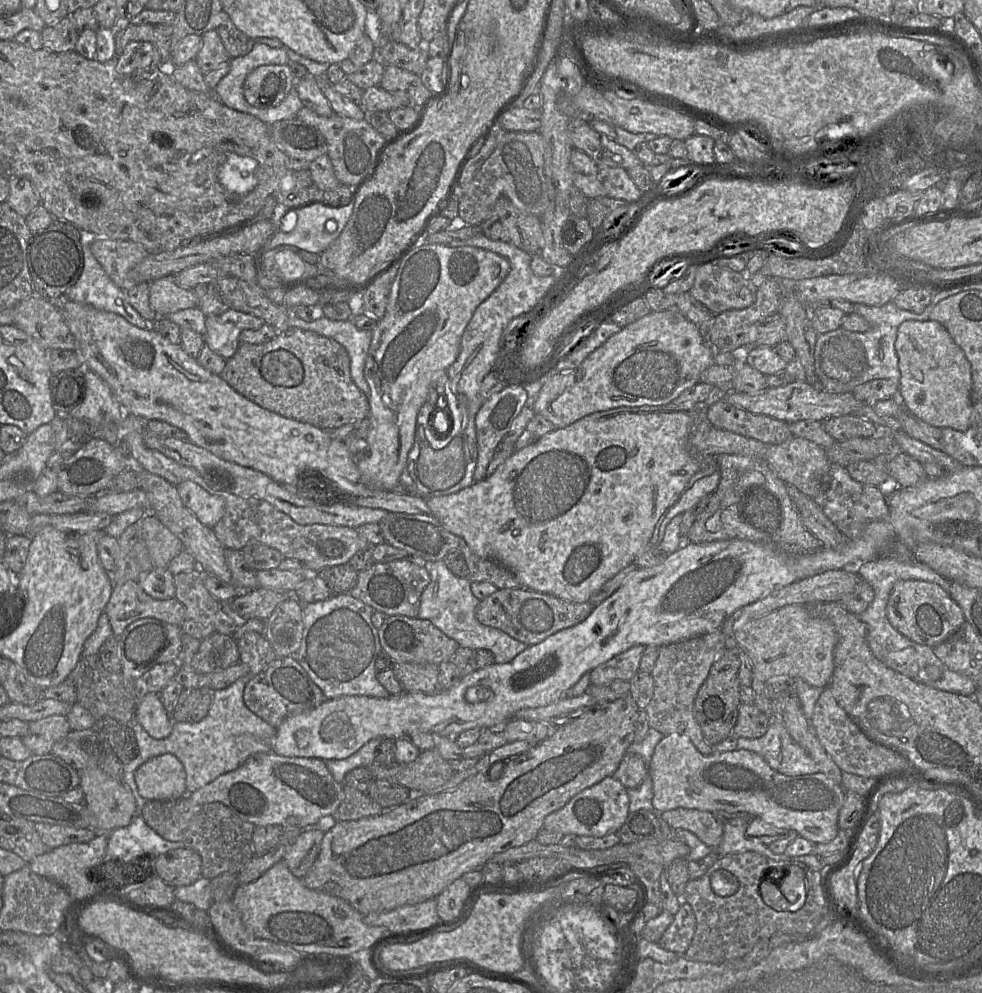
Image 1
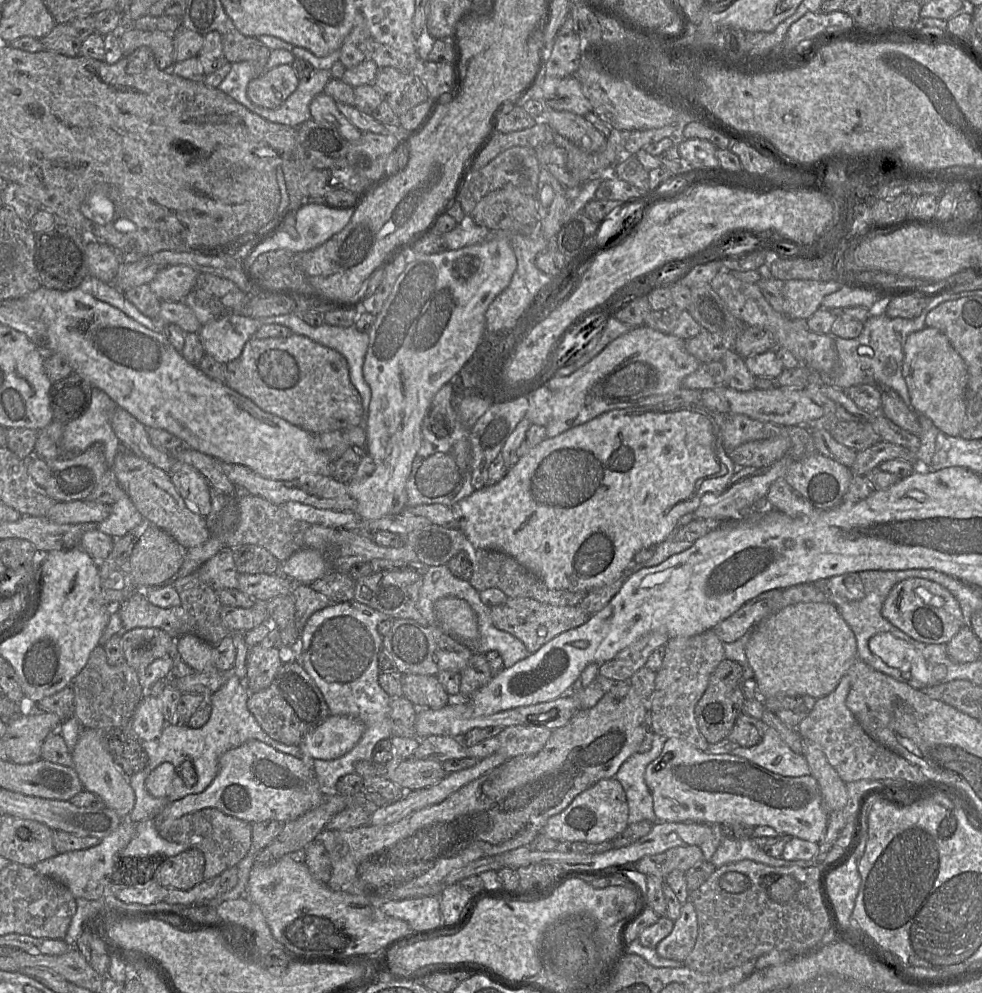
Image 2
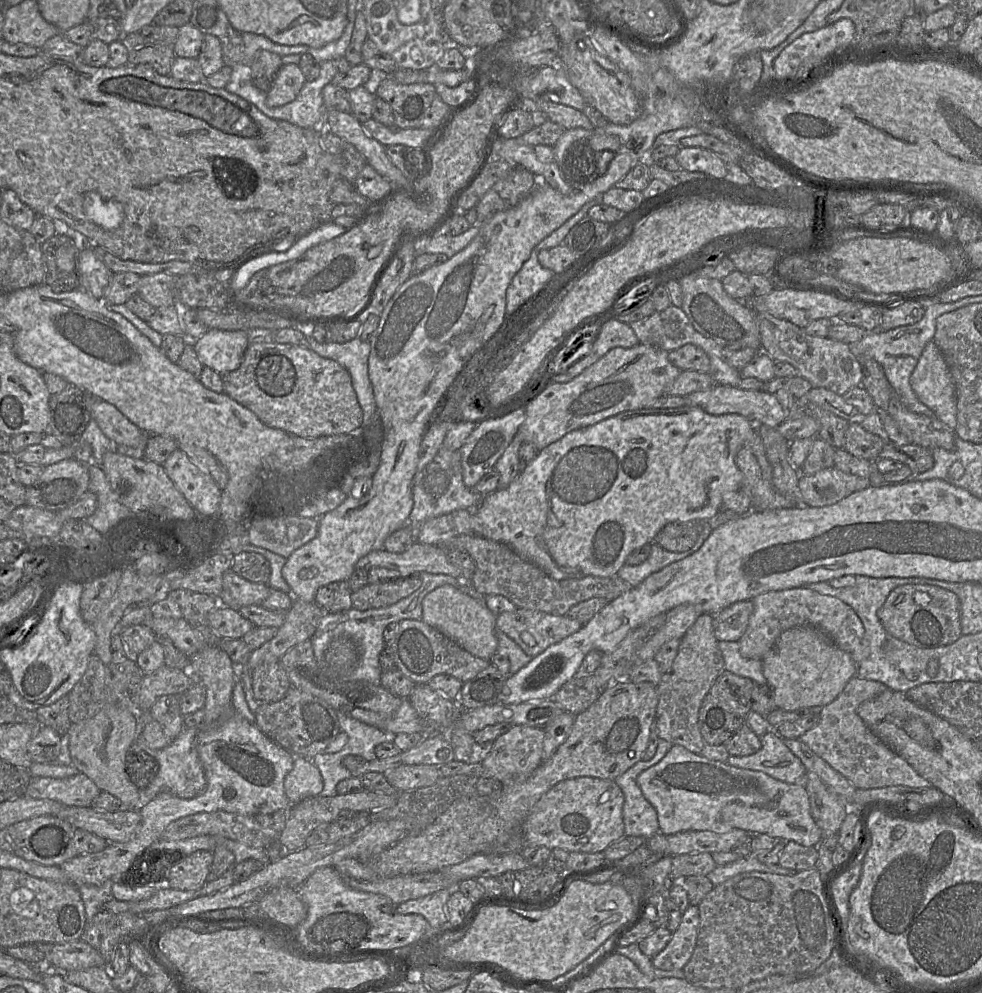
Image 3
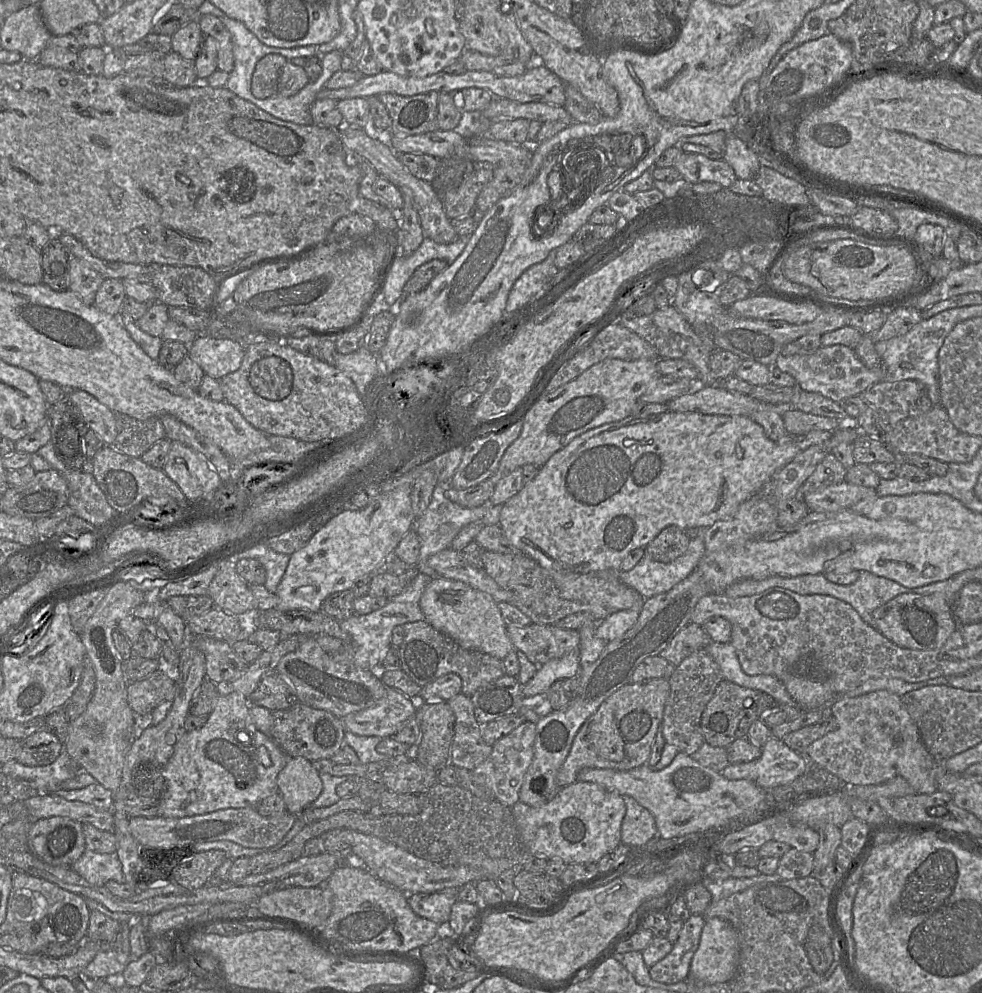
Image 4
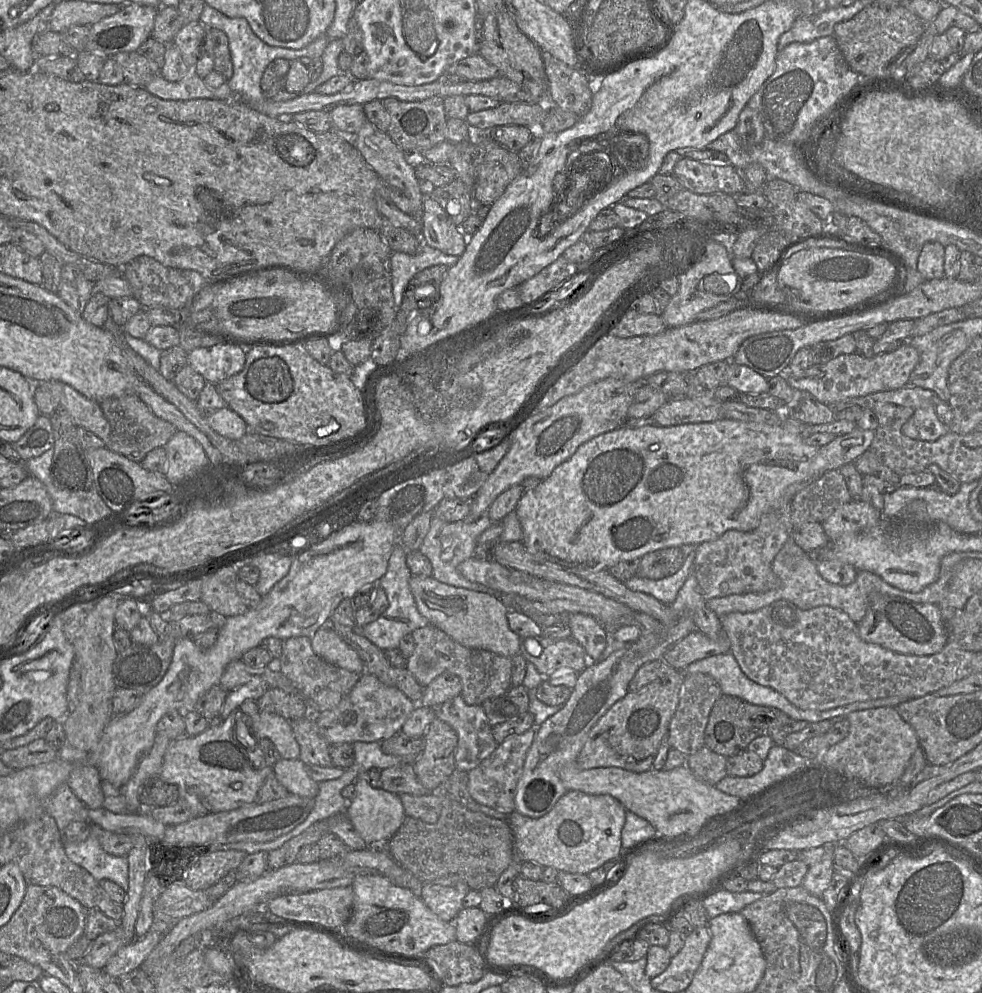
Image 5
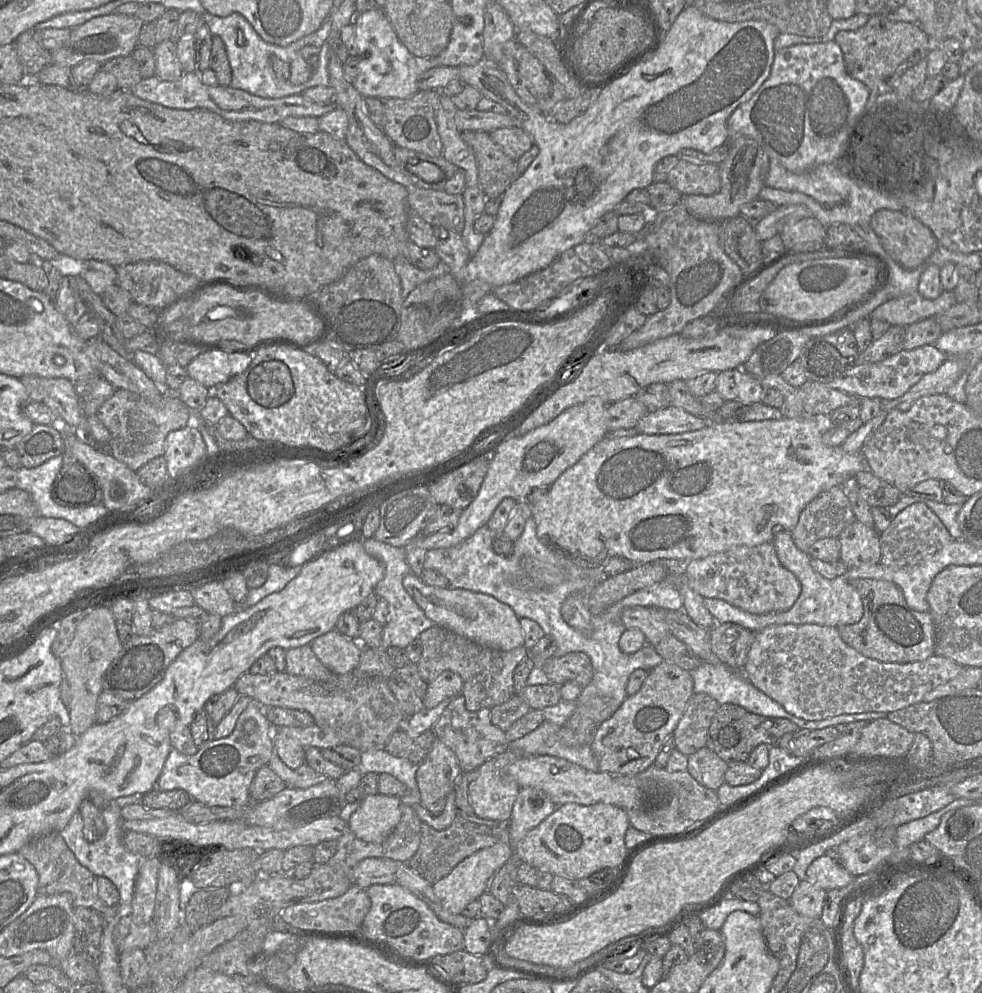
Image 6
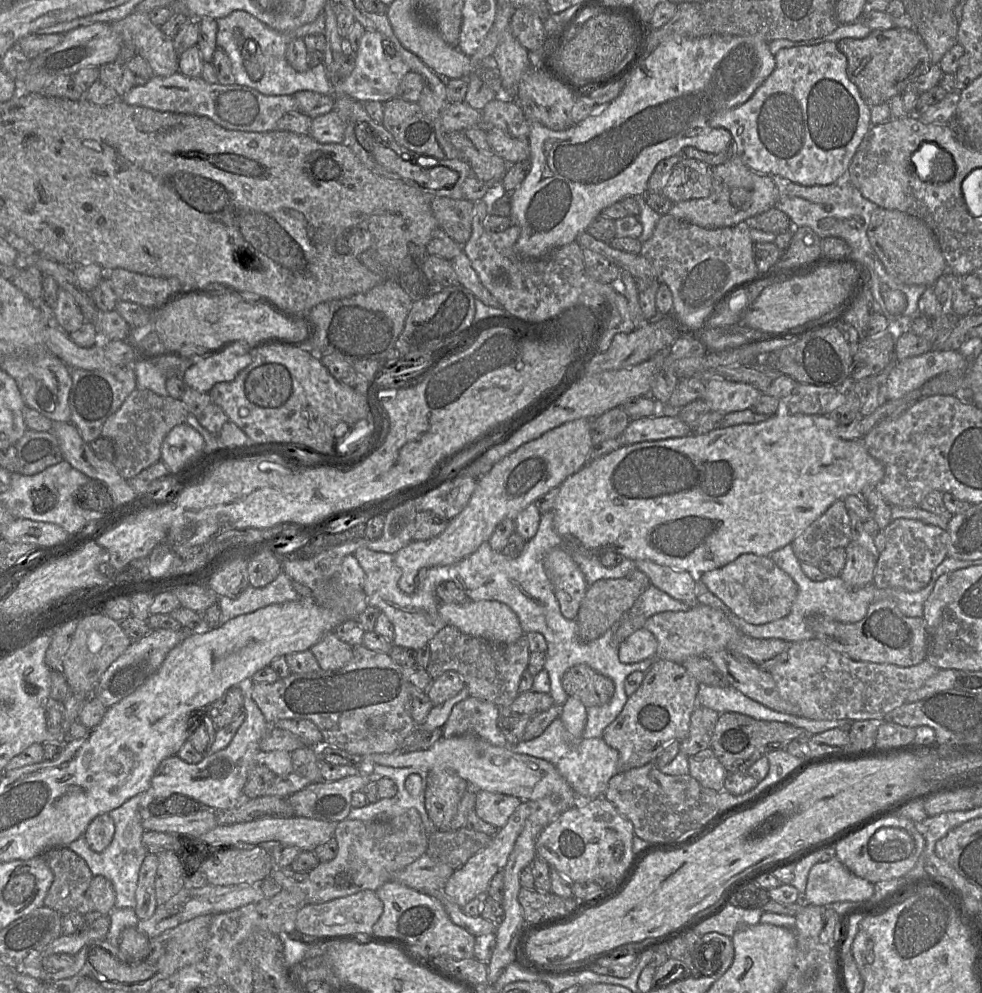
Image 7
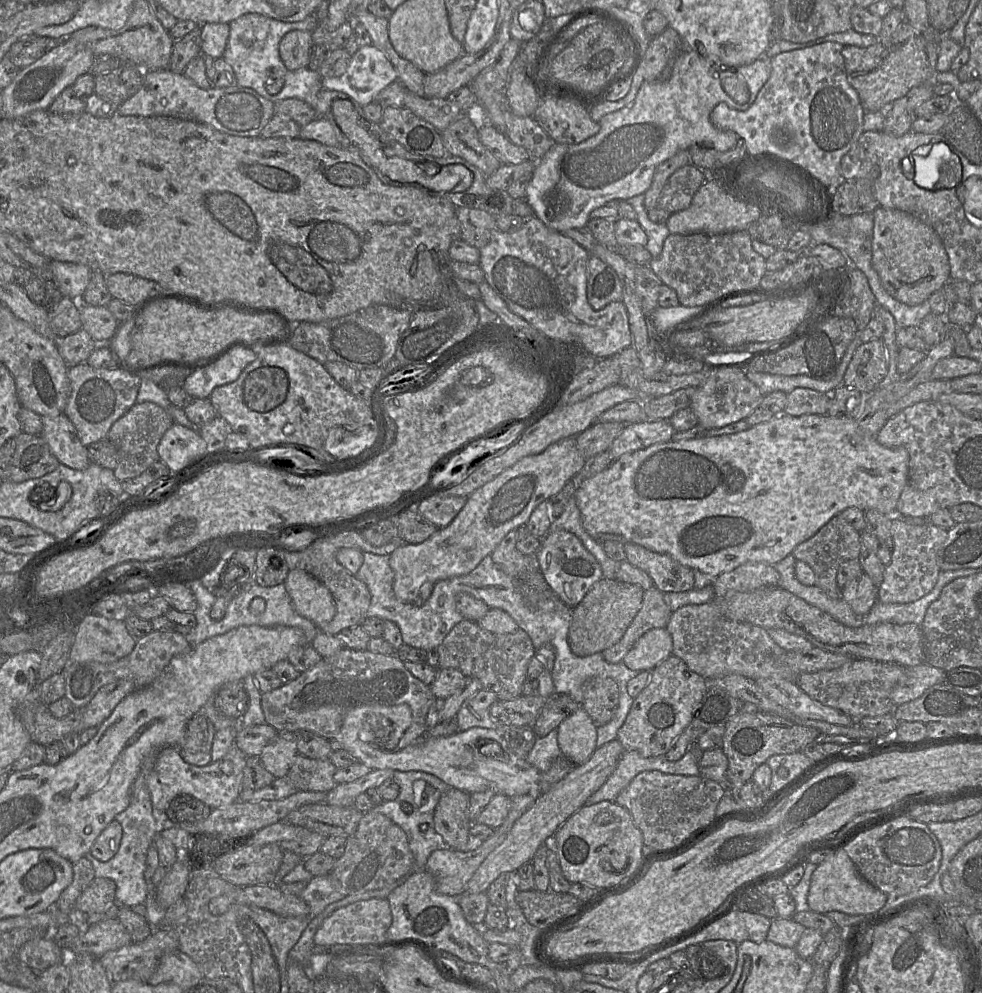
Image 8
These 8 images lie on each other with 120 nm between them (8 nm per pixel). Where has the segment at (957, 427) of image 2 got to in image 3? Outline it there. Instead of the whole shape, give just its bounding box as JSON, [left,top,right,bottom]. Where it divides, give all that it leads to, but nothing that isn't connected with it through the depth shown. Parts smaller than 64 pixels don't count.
[910,342,957,431]

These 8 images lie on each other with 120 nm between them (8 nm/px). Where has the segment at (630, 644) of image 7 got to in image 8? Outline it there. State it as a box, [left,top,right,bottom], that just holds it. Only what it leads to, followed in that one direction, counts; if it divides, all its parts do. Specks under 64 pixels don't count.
[623,628,673,671]

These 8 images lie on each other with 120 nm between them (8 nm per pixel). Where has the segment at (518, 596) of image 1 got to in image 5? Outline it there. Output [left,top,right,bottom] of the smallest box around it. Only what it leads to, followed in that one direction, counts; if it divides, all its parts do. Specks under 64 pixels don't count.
[520,635,589,677]

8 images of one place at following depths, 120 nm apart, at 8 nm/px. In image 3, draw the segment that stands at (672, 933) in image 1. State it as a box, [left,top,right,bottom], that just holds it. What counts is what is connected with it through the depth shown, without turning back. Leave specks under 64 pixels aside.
[652,905,699,970]

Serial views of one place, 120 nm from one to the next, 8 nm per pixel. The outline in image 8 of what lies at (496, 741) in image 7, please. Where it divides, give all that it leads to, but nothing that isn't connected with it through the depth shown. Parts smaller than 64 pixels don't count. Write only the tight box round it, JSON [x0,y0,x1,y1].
[455,689,502,735]

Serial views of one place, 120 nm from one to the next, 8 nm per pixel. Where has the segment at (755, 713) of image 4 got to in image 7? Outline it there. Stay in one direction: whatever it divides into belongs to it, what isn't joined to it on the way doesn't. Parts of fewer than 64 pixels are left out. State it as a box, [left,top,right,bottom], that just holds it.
[711,712,807,773]

